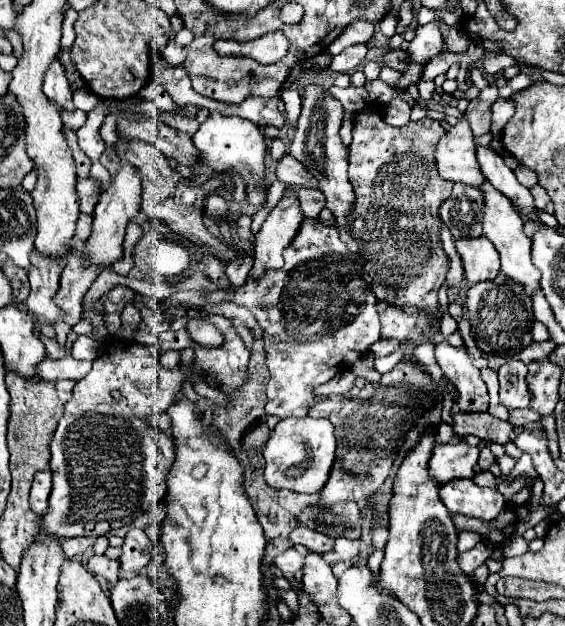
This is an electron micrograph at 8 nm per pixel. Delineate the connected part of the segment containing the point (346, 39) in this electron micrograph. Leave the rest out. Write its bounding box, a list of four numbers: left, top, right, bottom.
[329,19,375,55]

